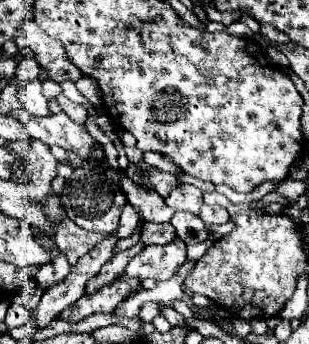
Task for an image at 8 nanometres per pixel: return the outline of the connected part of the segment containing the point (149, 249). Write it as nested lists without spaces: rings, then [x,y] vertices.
[[[176,235],[172,243],[146,245],[128,263],[124,275],[134,275],[138,279],[152,277],[156,281],[166,281],[176,273],[176,269],[184,261],[186,261],[186,243]]]

